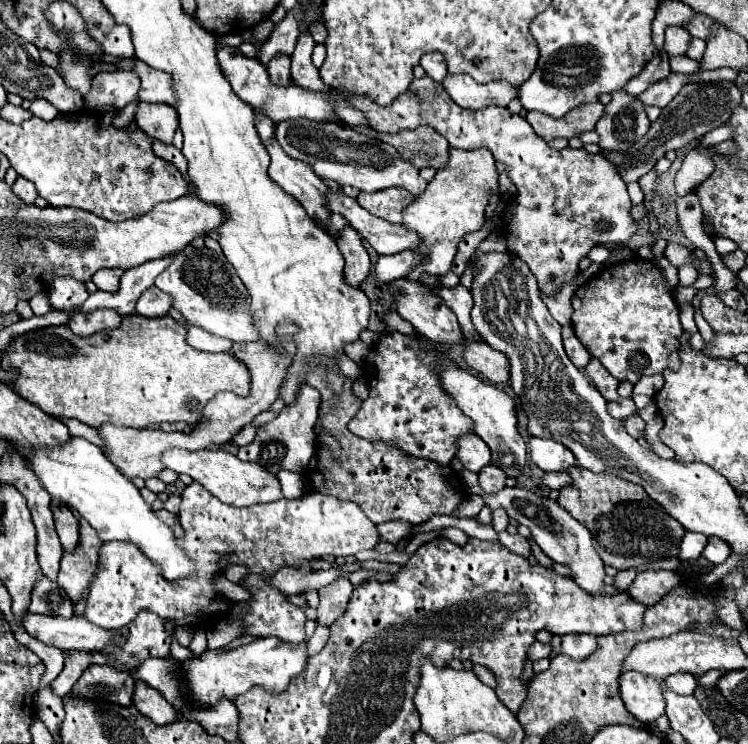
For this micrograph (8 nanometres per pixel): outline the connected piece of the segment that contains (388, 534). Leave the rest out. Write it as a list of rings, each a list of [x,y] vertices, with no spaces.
[[[382,522],[382,524],[376,526],[380,538],[382,538],[384,542],[390,542],[390,544],[400,542],[400,540],[410,532],[410,528],[412,528],[412,526],[406,524],[406,522]]]

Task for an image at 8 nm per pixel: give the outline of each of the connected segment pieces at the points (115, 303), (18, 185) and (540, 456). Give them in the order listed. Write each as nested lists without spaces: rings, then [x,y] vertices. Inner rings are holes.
[[[166,256],[166,258],[152,260],[152,262],[144,262],[138,268],[126,270],[122,274],[118,292],[110,294],[110,292],[100,292],[98,290],[96,294],[88,296],[88,300],[84,302],[84,306],[80,310],[90,312],[90,310],[98,310],[98,308],[112,308],[112,310],[116,310],[122,316],[134,314],[134,304],[140,298],[140,294],[144,290],[148,290],[150,286],[154,286],[156,276],[166,266],[170,266],[170,262],[172,262],[172,256]]]
[[[18,176],[16,178],[16,182],[14,182],[14,186],[12,186],[12,192],[20,198],[20,200],[24,200],[26,204],[32,204],[34,200],[36,200],[36,186],[30,182],[30,180],[26,180],[26,178],[22,178],[22,176]]]
[[[532,438],[530,444],[530,456],[532,462],[542,468],[544,472],[552,470],[568,470],[570,466],[576,466],[574,454],[556,440],[544,440],[544,438]]]

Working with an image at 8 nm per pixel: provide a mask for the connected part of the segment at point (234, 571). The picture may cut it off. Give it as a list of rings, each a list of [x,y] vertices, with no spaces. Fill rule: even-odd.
[[[230,564],[225,570],[226,578],[233,583],[239,583],[240,580],[244,578],[247,573],[248,569],[245,566],[242,566],[241,564]]]

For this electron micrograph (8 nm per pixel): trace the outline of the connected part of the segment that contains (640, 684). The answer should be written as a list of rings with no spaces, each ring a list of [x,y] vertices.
[[[634,670],[620,676],[620,694],[626,710],[636,716],[642,724],[654,722],[664,714],[664,696],[662,682]]]

